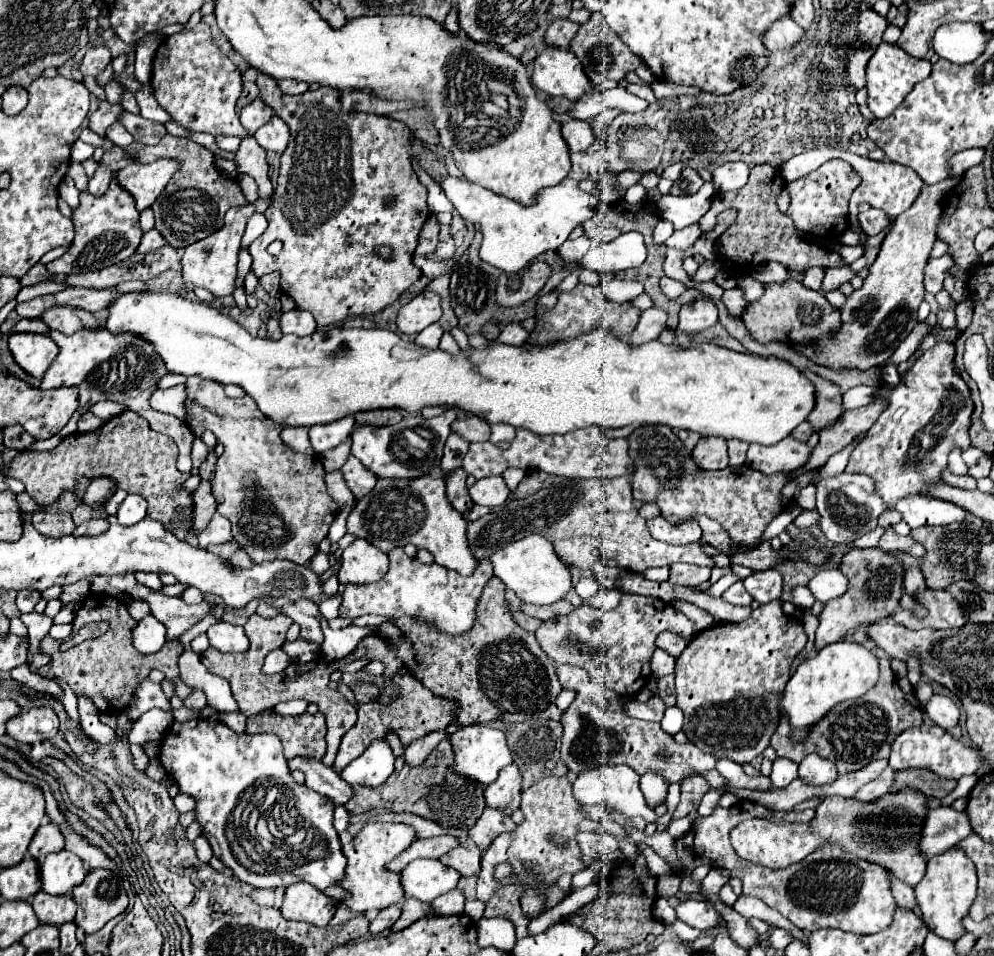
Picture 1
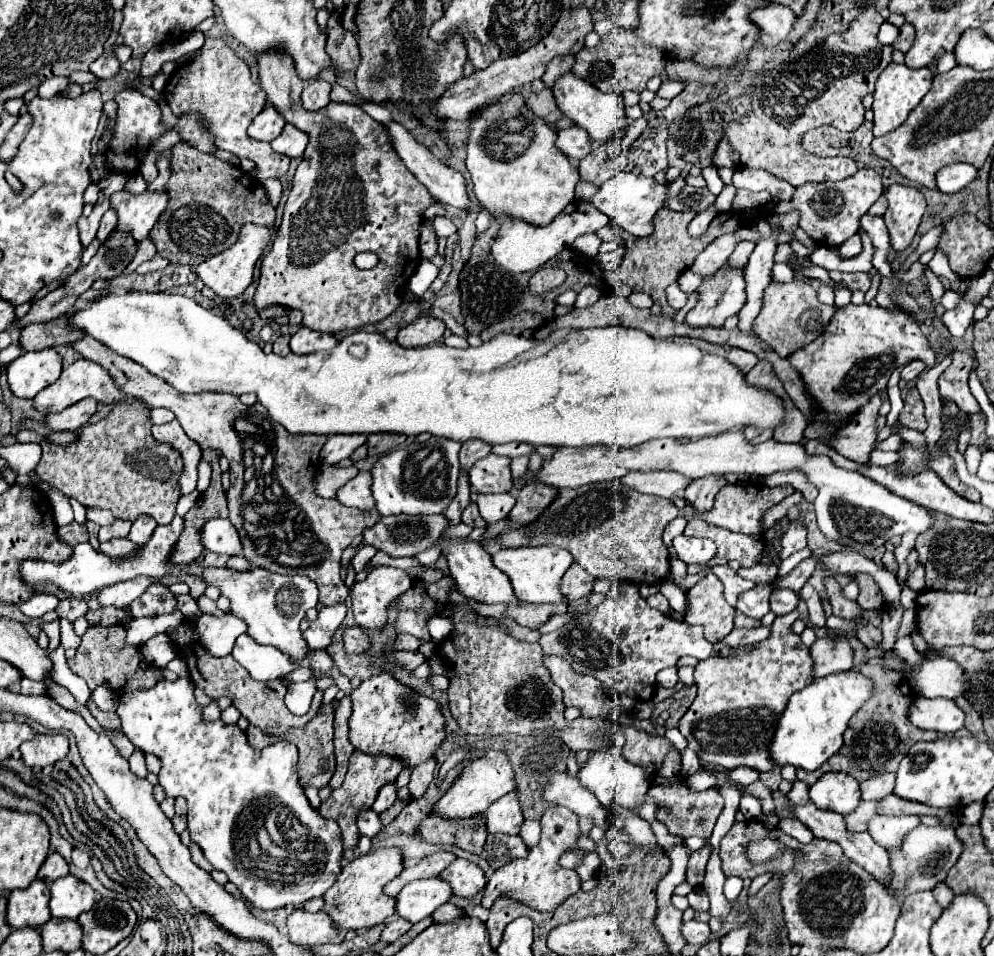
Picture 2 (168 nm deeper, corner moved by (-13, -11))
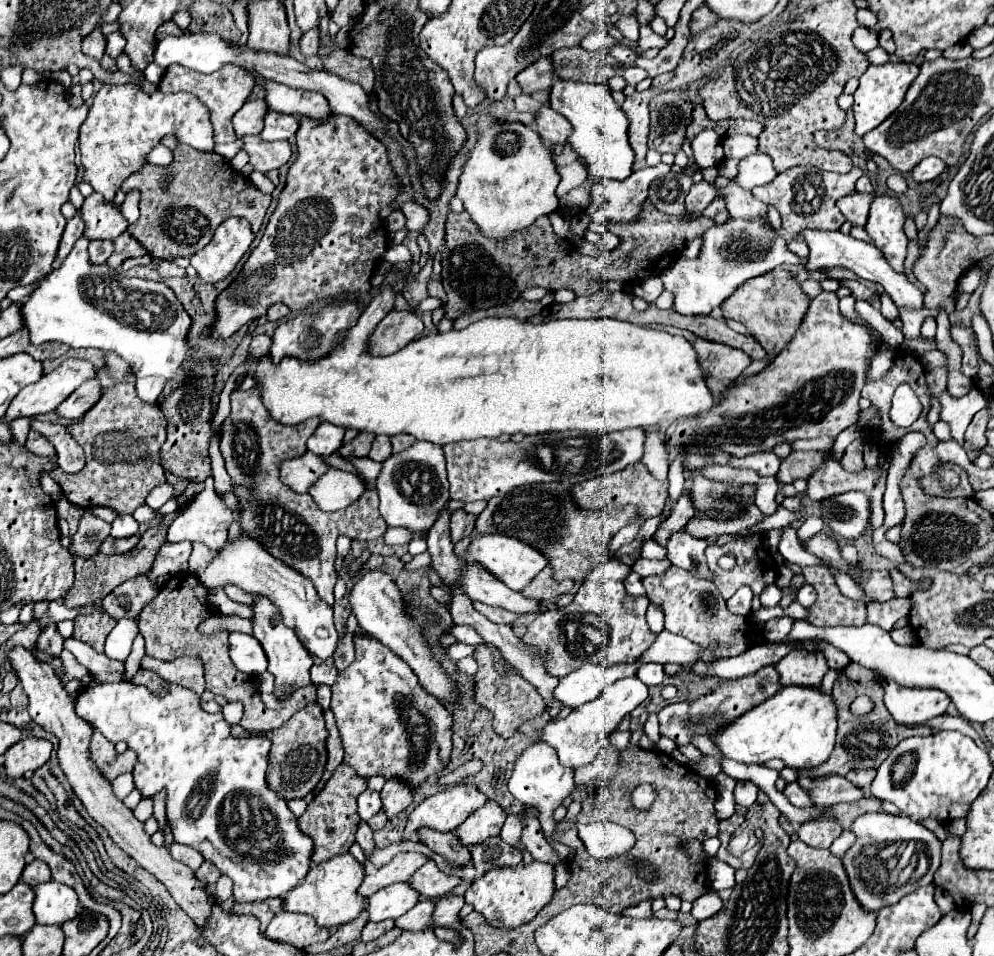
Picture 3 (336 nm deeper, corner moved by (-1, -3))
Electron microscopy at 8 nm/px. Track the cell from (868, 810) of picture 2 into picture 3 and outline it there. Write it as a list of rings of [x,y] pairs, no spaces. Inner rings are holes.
[[[810,820],[798,830],[798,838],[812,848],[828,848],[840,834],[842,828],[834,820]]]

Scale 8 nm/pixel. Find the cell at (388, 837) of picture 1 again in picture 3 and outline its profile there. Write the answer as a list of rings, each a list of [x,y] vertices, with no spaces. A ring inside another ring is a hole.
[[[352,854],[334,856],[334,860],[322,862],[318,866],[312,866],[306,874],[306,880],[298,884],[298,888],[290,890],[284,896],[282,910],[286,912],[300,912],[312,916],[322,928],[334,928],[348,924],[364,910],[364,898],[358,894],[358,886],[364,878],[364,866],[360,866]]]

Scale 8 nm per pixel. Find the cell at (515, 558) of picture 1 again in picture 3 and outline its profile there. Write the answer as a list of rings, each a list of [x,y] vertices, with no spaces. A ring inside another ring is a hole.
[[[502,534],[474,536],[464,554],[464,560],[468,564],[480,564],[484,570],[488,570],[492,576],[496,576],[500,582],[504,582],[510,590],[516,590],[516,592],[520,592],[548,564],[548,558],[542,556],[532,546],[528,546],[516,538],[502,536]]]

